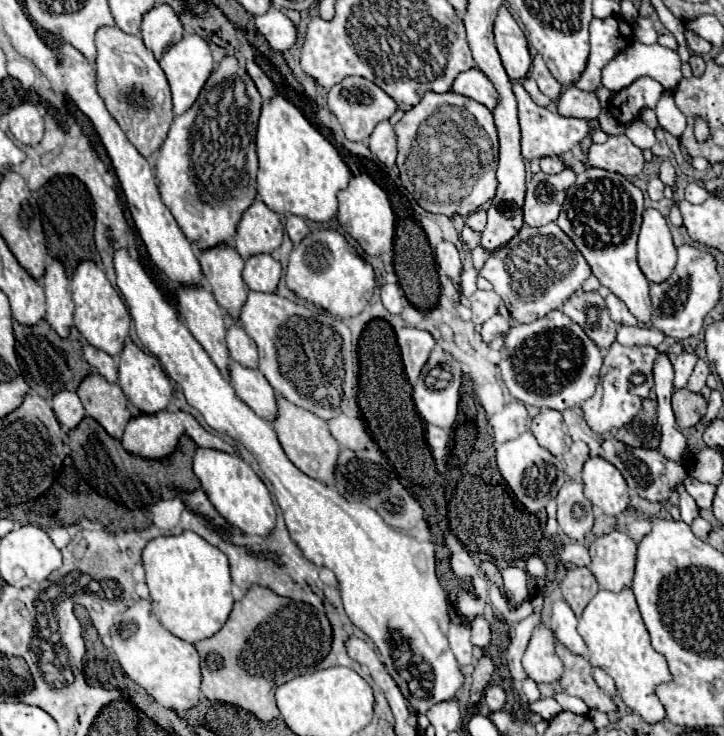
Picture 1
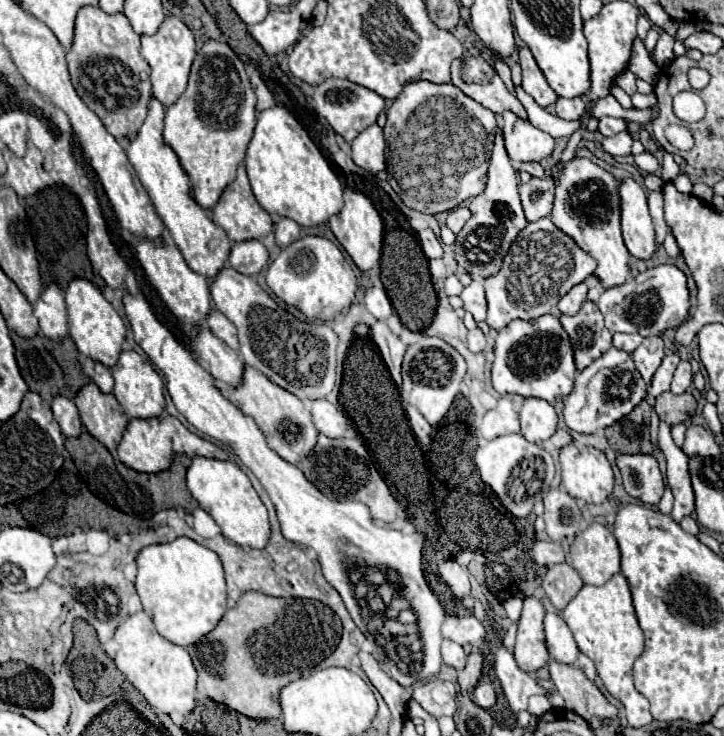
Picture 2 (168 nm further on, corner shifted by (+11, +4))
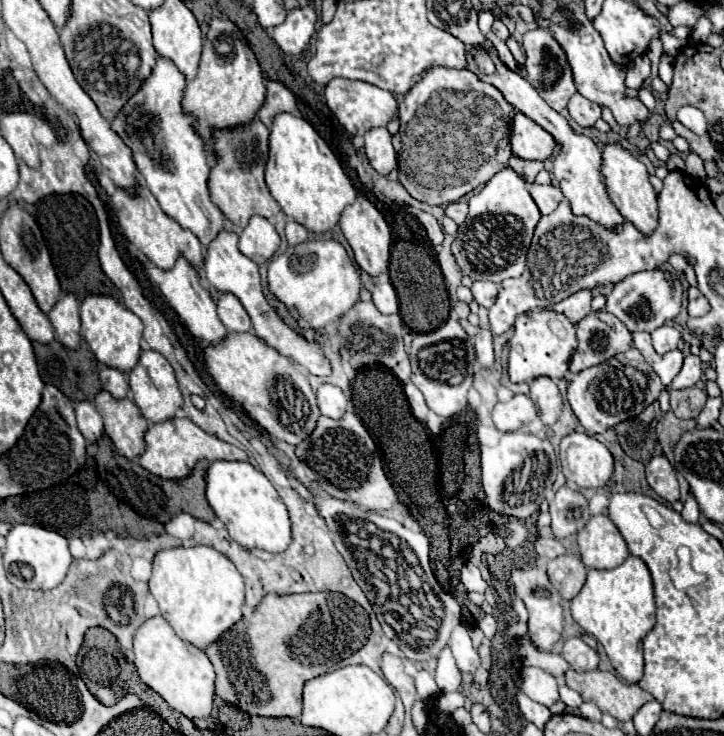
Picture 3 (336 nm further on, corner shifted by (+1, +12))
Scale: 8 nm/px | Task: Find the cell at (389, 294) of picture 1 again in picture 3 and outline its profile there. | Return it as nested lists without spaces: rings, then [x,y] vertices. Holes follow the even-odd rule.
[[[380,282],[380,284],[374,286],[372,302],[376,304],[376,308],[382,314],[398,314],[400,312],[398,296],[396,296],[396,290],[394,290],[394,286],[390,282]]]

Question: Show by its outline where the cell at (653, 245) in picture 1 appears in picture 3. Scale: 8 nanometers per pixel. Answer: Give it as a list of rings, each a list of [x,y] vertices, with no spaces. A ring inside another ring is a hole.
[[[606,144],[602,150],[602,174],[606,178],[608,194],[616,204],[616,208],[620,210],[620,214],[628,222],[632,222],[642,234],[650,236],[658,226],[658,202],[646,166],[640,160],[636,160],[626,148],[618,144]]]

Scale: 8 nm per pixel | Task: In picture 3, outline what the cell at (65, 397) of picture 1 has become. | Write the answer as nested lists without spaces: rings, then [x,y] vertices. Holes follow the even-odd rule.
[[[82,400],[74,406],[74,410],[76,410],[76,420],[78,420],[78,428],[80,428],[82,436],[88,442],[96,442],[104,430],[102,430],[102,418],[96,412],[94,404],[88,400]]]

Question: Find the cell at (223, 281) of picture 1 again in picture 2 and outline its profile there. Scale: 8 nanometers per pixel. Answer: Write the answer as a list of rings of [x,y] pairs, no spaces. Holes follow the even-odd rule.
[[[152,98],[148,104],[146,120],[140,126],[138,134],[124,144],[126,154],[128,154],[128,160],[138,174],[144,190],[148,192],[156,214],[164,222],[174,244],[184,254],[186,264],[194,272],[200,272],[200,274],[208,276],[208,280],[212,280],[212,276],[216,276],[216,272],[228,260],[230,240],[228,240],[226,232],[220,226],[216,226],[212,222],[212,218],[208,216],[208,212],[194,200],[194,192],[192,192],[192,184],[190,184],[188,174],[184,172],[176,152],[162,138],[164,114],[166,114],[166,108],[160,104],[160,100]]]

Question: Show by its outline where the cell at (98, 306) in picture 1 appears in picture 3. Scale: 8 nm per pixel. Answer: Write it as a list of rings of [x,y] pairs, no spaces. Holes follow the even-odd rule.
[[[86,294],[80,306],[80,318],[82,318],[82,336],[92,348],[94,356],[116,370],[130,372],[140,356],[140,340],[142,340],[142,320],[126,310],[118,300],[104,294]]]

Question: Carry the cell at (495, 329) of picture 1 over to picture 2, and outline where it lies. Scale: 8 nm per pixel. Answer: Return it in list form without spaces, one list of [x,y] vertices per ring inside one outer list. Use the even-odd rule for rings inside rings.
[[[478,328],[470,330],[468,332],[468,348],[470,348],[470,352],[474,352],[474,354],[482,352],[484,346],[486,346],[486,336]]]

